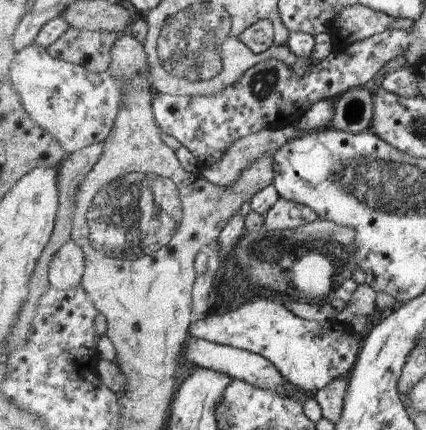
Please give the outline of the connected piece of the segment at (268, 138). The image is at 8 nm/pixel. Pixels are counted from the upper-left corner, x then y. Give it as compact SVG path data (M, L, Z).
M294 124L287 127L267 128L234 141L214 166L204 166L200 172L211 183L230 186L241 172L265 152L277 153L288 141L307 134Z

